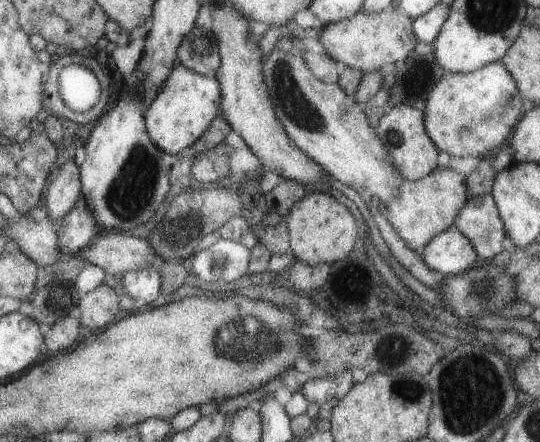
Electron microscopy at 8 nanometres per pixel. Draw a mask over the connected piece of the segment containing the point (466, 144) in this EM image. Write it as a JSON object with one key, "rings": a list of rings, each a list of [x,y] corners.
{"rings":[[[497,62],[468,73],[447,73],[426,98],[424,128],[439,153],[465,158],[495,155],[512,135],[523,116],[524,100],[508,70]]]}

